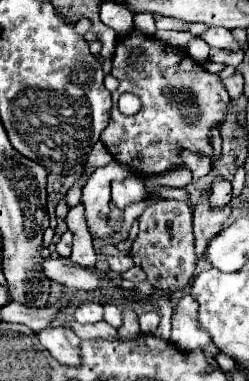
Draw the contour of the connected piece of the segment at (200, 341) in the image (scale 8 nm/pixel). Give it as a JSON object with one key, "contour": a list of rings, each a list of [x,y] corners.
{"contour":[[[190,294],[177,302],[172,314],[172,342],[184,350],[206,348],[212,344],[210,334],[200,326],[197,318],[198,303]]]}

